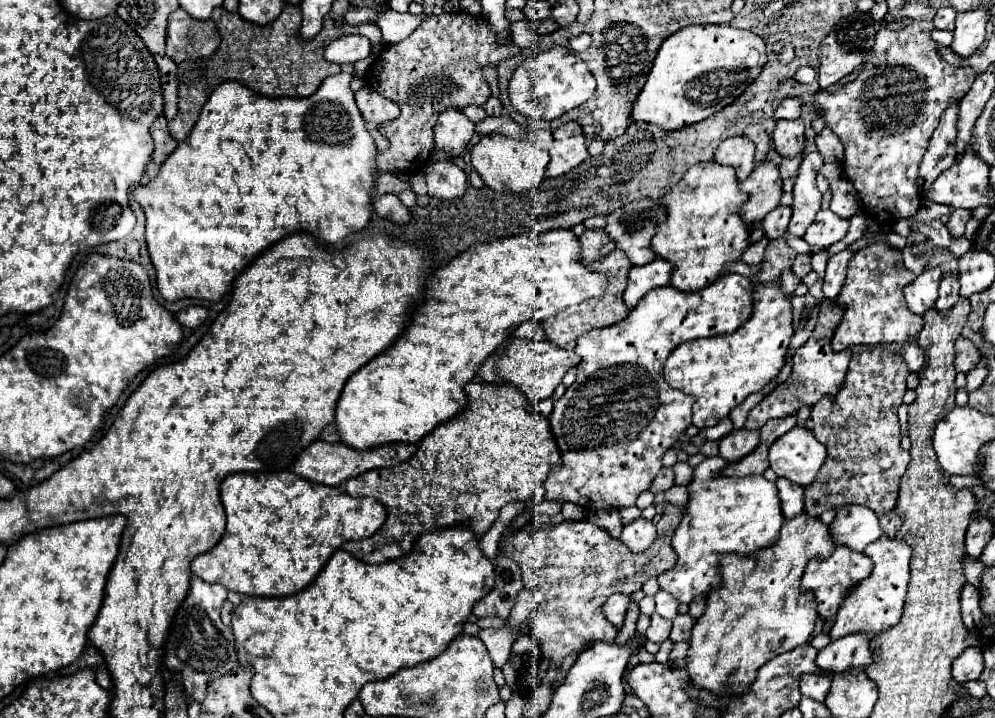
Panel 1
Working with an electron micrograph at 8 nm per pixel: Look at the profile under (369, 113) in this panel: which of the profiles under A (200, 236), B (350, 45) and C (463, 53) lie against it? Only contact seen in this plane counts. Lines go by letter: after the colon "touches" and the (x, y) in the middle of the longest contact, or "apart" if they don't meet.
A: touches (359, 109)
B: apart
C: touches (389, 99)

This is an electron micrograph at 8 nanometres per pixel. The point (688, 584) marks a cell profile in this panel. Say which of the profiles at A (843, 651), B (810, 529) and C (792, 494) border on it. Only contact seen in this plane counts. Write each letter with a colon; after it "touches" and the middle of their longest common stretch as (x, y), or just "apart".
A: apart
B: touches (742, 555)
C: touches (779, 499)

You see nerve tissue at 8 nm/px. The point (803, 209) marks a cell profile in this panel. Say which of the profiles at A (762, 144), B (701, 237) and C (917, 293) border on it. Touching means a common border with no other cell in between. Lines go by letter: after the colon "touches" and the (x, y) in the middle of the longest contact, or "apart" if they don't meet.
A: apart
B: apart
C: apart

